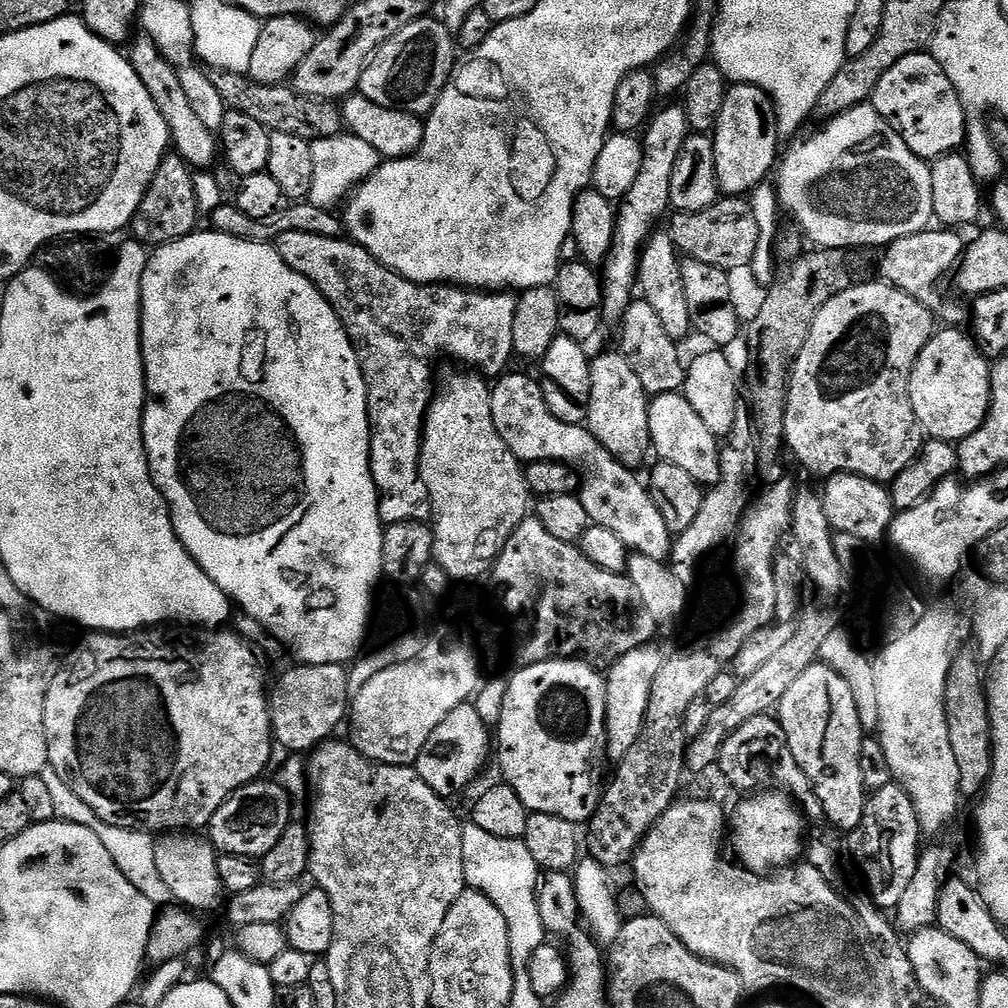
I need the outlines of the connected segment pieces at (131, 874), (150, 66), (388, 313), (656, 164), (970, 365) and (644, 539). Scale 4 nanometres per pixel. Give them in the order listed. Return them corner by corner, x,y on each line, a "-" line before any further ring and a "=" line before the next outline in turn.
51,766
41,770
40,777
50,789
57,817
69,820
72,824
81,824
87,828
92,828
97,832
102,846
106,846
110,850
110,858
114,858
118,870
122,870
122,874
126,874
126,878
134,886
134,890
141,892
151,904
157,906
167,905
172,900
166,882
162,882
162,874
158,874
158,862
154,862
156,840
149,833
127,828
115,828
102,822
102,818
98,818
98,814
94,814
94,810
90,810
90,806
86,806
86,802
82,802
82,798
78,798
78,794
74,794
74,790
70,790
70,786
66,786
66,782
62,782
62,778
=
137,35
131,41
131,48
130,59
134,70
138,74
138,78
142,78
142,86
146,86
146,90
150,90
158,110
162,110
162,118
166,118
170,144
174,149
175,155
180,156
188,163
188,167
193,170
211,169
211,164
215,162
216,156
218,160
217,133
207,129
205,123
193,111
189,98
186,98
185,88
182,87
181,79
178,78
174,66
165,60
158,46
155,45
148,35
=
287,232
275,240
274,246
278,250
278,254
286,262
286,266
290,266
298,274
305,276
326,297
330,302
330,306
338,314
338,318
344,321
346,334
357,348
357,355
360,357
360,369
364,371
364,381
368,387
368,425
372,431
370,462
372,463
372,477
377,489
379,489
380,519
384,521
385,525
401,524
407,520
431,521
434,516
432,499
426,490
426,482
420,477
420,445
424,439
424,418
428,414
428,408
432,404
434,395
434,384
432,388
432,364
428,360
438,359
440,352
449,352
454,359
461,360
464,363
461,365
475,366
488,378
499,377
509,367
507,364
514,360
512,347
514,346
514,310
516,309
517,297
508,290
491,292
488,290
465,290
463,287
455,284
415,284
414,281
400,276
397,272
391,272
385,264
375,260
362,245
340,236
319,236
318,234
306,234
305,232
=
668,102
653,111
646,127
642,132
642,170
630,186
623,200
616,208
616,229
612,239
612,249
608,251
608,258
602,265
602,279
604,281
604,306
616,318
623,317
634,299
638,288
640,275
640,256
644,253
644,246
652,237
656,224
664,215
669,215
670,178
674,175
674,162
678,162
678,150
682,150
682,142
690,134
686,110
683,103
=
948,326
943,330
945,332
937,331
933,334
930,342
926,342
922,354
918,354
910,374
910,402
921,428
931,439
959,442
974,434
988,416
992,401
992,364
967,331
956,326
=
511,372
501,375
491,385
494,426
502,442
506,442
509,450
522,462
556,460
560,464
567,464
569,468
578,473
578,495
582,506
586,506
589,521
595,527
614,530
614,534
618,534
618,538
622,538
622,542
628,547
629,553
645,555
646,558
663,562
667,561
672,555
674,534
668,529
666,518
662,518
662,510
658,510
658,506
652,501
652,494
648,491
645,481
641,477
639,480
624,465
627,463
623,459
611,456
584,424
567,424
557,418
546,402
544,392
540,389
539,379
531,380
530,377
523,376
520,372

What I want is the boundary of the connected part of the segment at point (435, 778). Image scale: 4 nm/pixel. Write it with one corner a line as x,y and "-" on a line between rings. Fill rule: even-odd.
471,703
458,706
430,734
426,746
422,746
422,754
416,759
416,773
439,796
452,798
455,792
460,792
480,771
488,760
488,751
494,748
494,740
490,735
489,725
484,724
478,710

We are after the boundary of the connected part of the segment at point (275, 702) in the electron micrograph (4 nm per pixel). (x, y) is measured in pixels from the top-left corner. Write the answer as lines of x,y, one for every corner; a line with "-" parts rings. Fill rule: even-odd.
302,664
288,668
280,676
276,688
270,692
272,709
272,738
277,745
285,748
288,754
308,754
320,747
329,738
337,735
336,727
345,723
350,712
350,692
348,696
348,668
343,664

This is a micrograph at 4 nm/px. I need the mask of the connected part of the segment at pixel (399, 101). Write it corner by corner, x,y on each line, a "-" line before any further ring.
428,19
410,22
410,26
398,30
394,38
387,40
375,52
366,70
362,70
359,95
370,98
370,102
378,102
378,106
413,112
418,117
432,111
452,77
458,48
453,33
446,30
443,19

